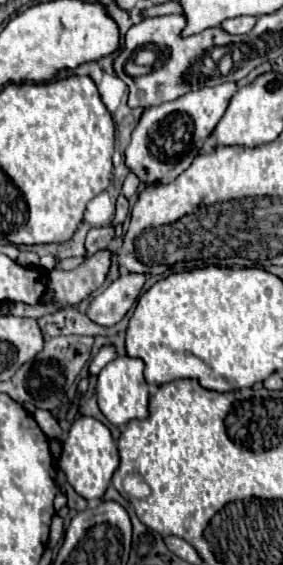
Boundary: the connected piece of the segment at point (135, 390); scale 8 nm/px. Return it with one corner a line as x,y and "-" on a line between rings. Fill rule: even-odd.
116,357
110,361
98,375
98,385
96,385
96,395
98,395
98,405
104,417
120,427
126,425
132,419
146,419
148,403
150,403
150,393
148,385
144,379
144,363
142,359
132,359
132,357

